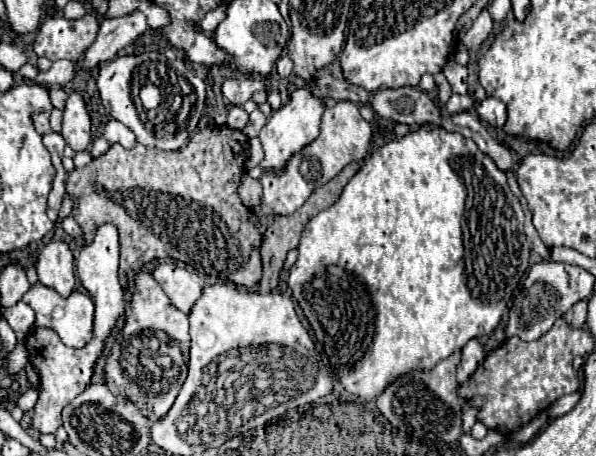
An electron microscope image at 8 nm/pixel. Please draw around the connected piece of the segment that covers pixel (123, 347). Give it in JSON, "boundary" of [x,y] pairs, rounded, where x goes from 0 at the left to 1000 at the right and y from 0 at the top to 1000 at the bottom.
{"boundary":[[[232,594],[225,607],[225,643],[211,708],[195,735],[174,796],[174,840],[191,857],[191,866],[218,875],[248,919],[272,919],[279,914],[279,901],[285,901],[312,831],[315,770],[315,691],[285,664],[248,594]]]}

